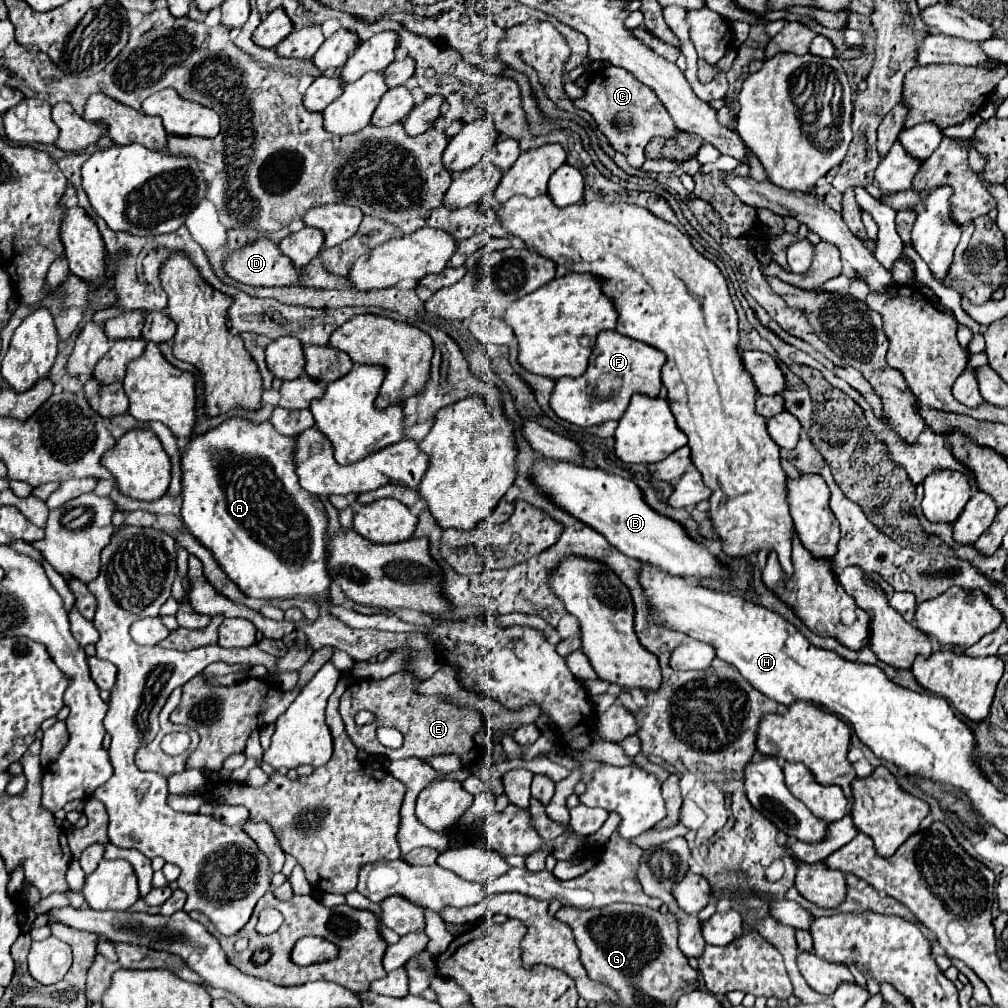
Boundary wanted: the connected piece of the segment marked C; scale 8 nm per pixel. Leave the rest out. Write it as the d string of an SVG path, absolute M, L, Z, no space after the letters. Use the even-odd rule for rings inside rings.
M606 66L598 72L594 72L590 84L586 86L586 92L582 98L574 100L574 106L580 110L590 112L594 122L598 126L614 126L614 150L626 156L628 164L634 168L640 168L644 164L644 148L646 144L660 136L660 138L676 138L678 128L674 126L674 120L662 106L662 102L656 98L656 94L646 88L642 82L638 82L632 74L618 66ZM618 122L632 122L632 124L614 124Z

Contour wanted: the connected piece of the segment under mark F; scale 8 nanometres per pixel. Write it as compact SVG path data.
M616 330L600 332L586 372L578 378L560 378L552 390L550 408L558 418L582 428L598 426L606 420L618 420L622 418L632 394L646 394L650 398L658 396L664 362L666 356L648 344L622 336Z

